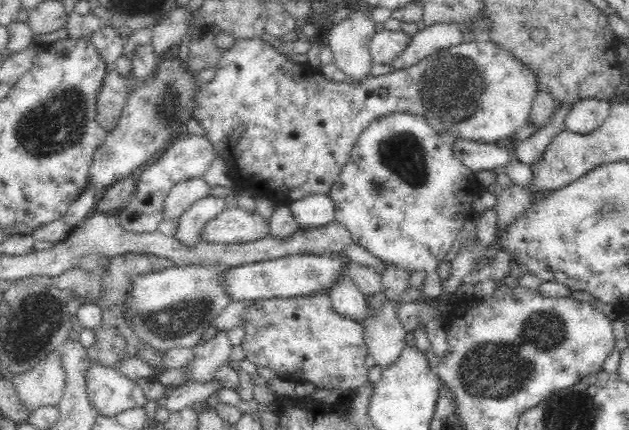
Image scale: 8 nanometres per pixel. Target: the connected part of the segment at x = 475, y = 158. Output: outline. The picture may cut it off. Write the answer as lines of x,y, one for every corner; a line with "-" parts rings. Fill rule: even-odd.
528,122
512,134
510,143
505,147
495,143
457,138
452,146
453,153
458,160
461,160
469,168
469,171
501,171
516,159
519,144
525,142
529,136
533,136
539,129
537,125

